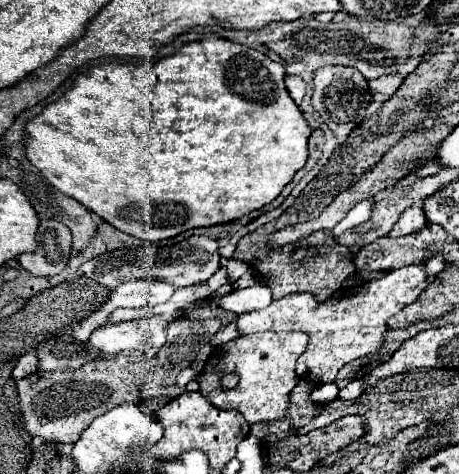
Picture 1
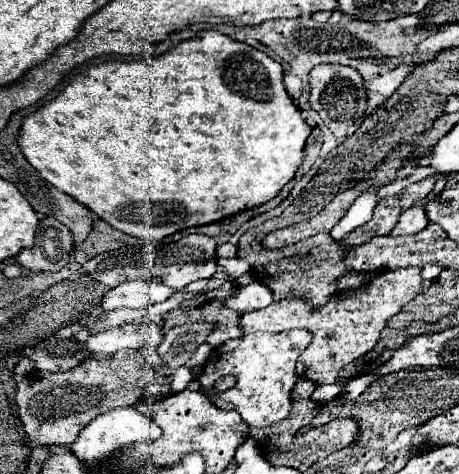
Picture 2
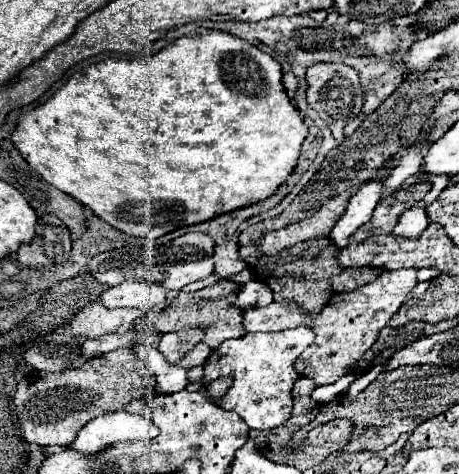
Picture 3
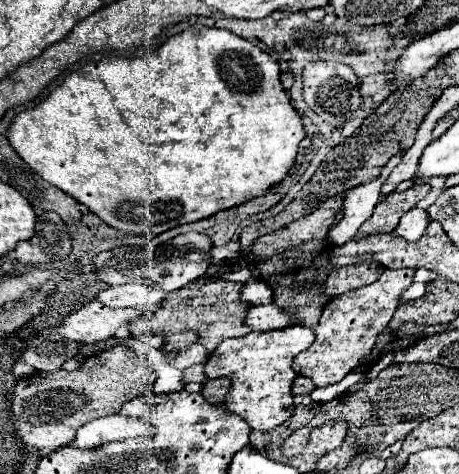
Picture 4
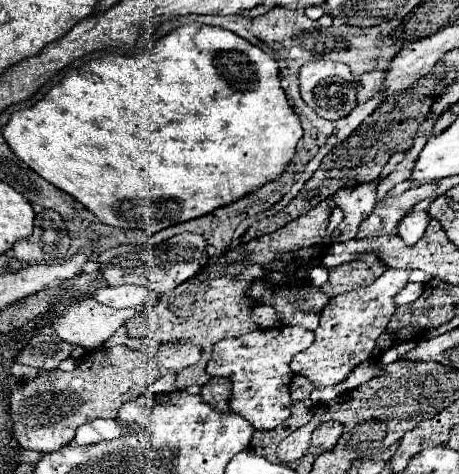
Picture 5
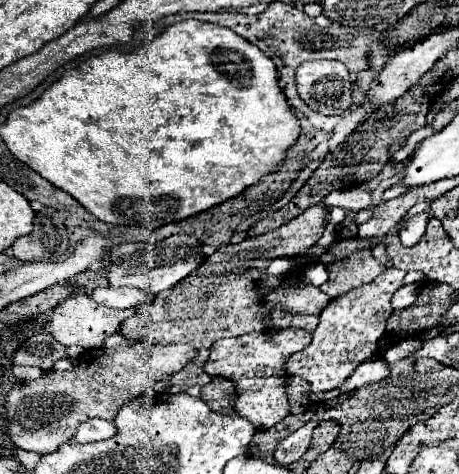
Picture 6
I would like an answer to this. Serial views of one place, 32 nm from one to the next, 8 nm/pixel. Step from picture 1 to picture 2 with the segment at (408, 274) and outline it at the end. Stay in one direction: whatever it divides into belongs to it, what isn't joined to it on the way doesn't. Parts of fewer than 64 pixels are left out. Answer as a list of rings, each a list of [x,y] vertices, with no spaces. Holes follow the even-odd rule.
[[[400,268],[376,276],[364,284],[364,288],[354,288],[352,292],[336,292],[320,310],[310,310],[310,306],[306,306],[306,302],[300,298],[286,298],[272,302],[262,310],[242,314],[240,322],[245,334],[258,331],[278,333],[297,328],[310,330],[314,334],[314,340],[304,350],[304,354],[300,354],[296,362],[296,374],[300,378],[312,380],[314,384],[334,384],[346,364],[358,360],[376,346],[388,318],[392,314],[398,314],[400,308],[418,294],[420,286],[420,268]]]

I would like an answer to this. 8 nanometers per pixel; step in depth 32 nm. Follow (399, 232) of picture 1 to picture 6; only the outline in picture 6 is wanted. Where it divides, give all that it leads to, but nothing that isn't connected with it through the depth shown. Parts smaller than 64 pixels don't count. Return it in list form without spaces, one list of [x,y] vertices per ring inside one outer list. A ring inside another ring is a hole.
[[[428,212],[416,214],[412,220],[408,220],[398,234],[402,246],[416,246],[426,232],[426,224],[428,224]]]

